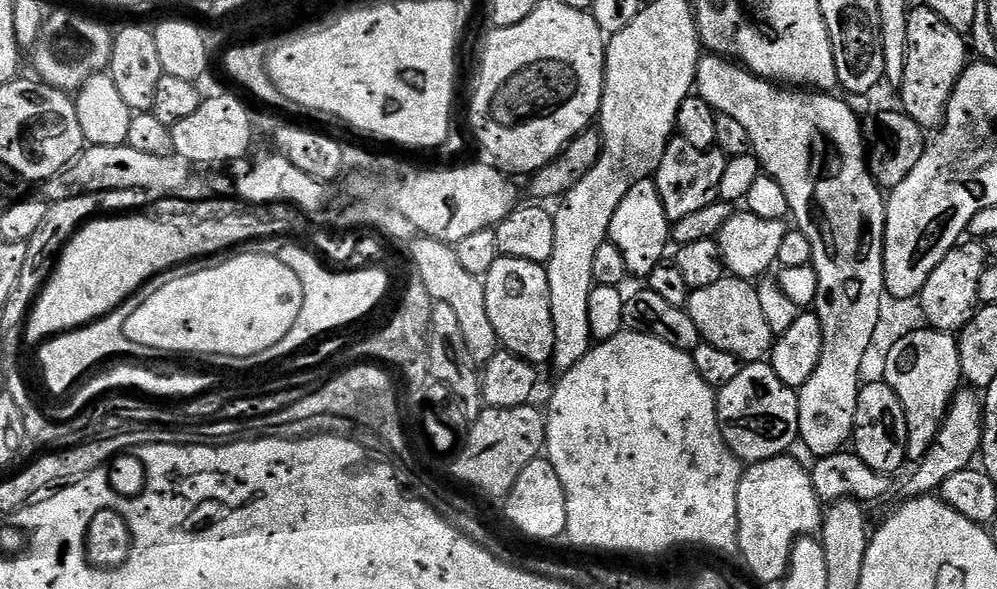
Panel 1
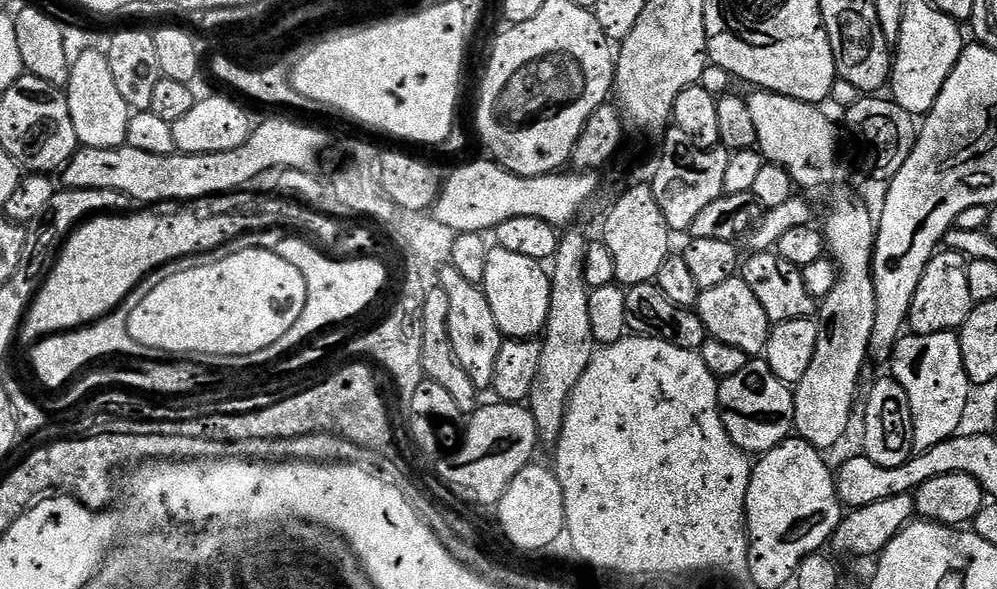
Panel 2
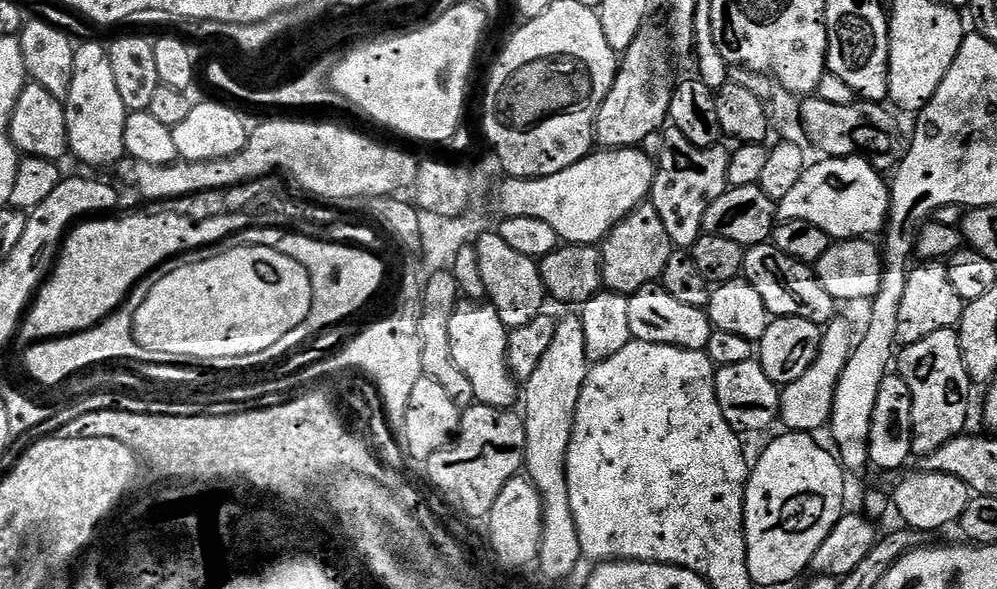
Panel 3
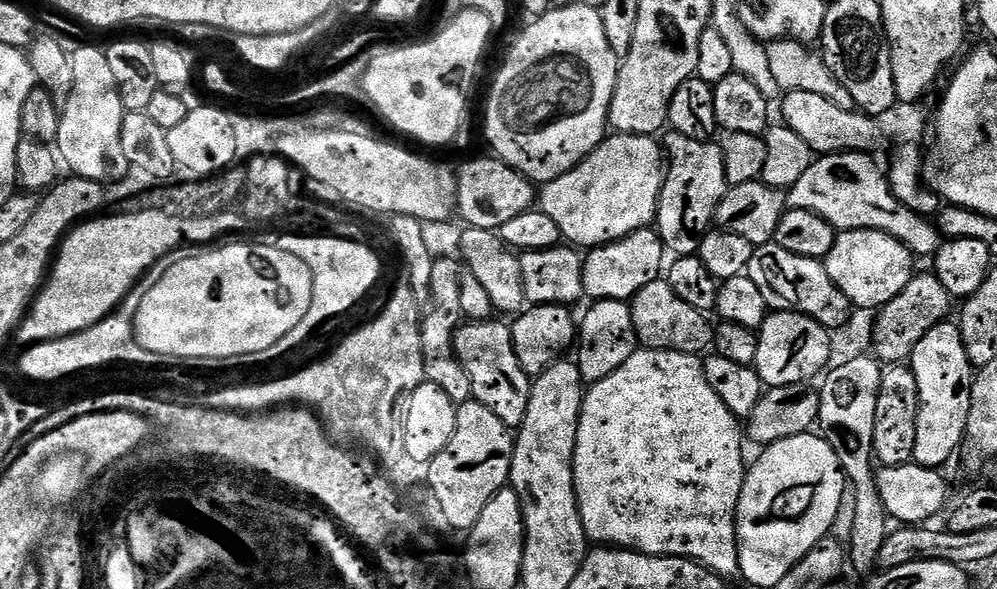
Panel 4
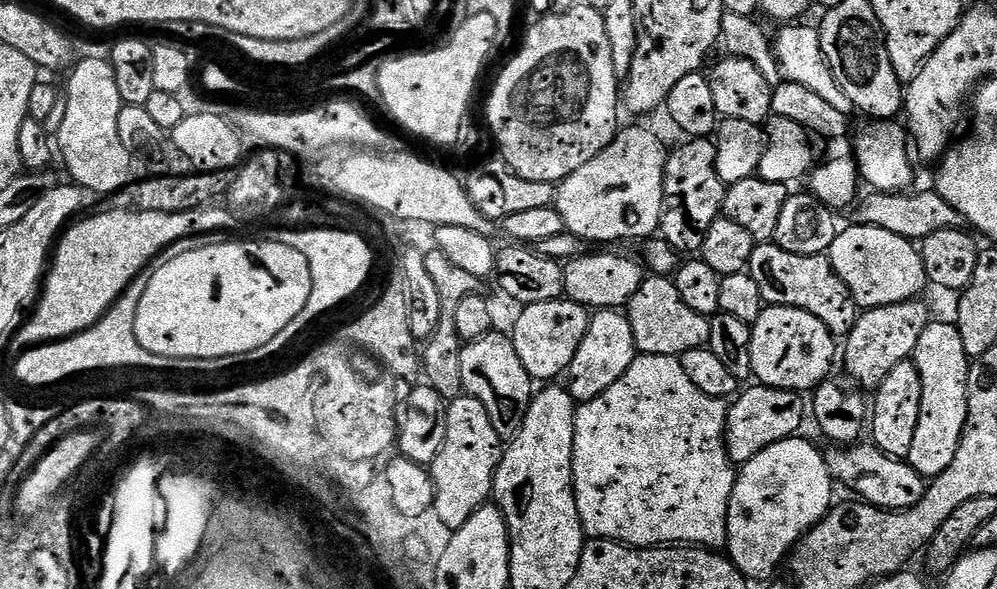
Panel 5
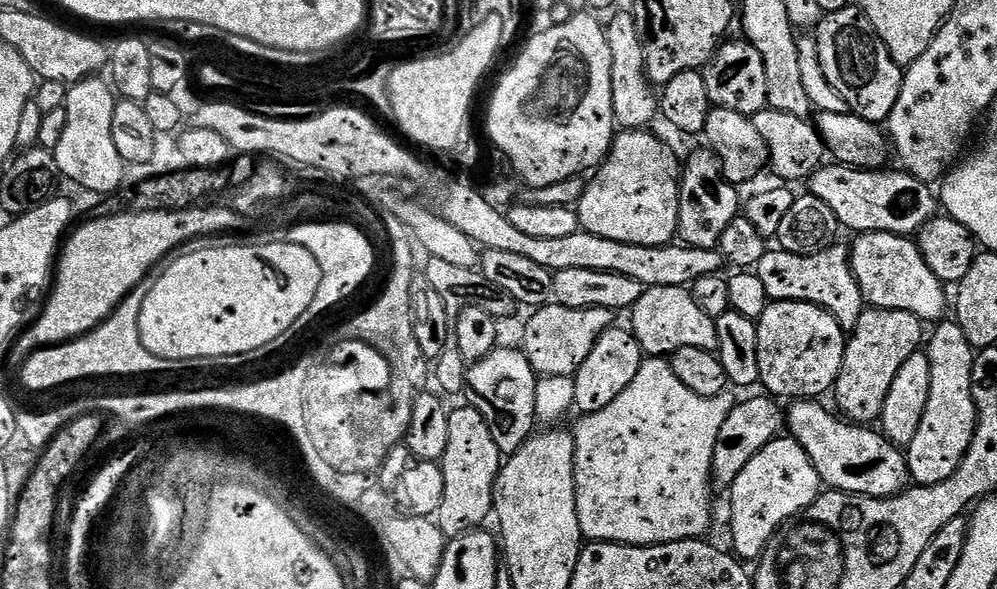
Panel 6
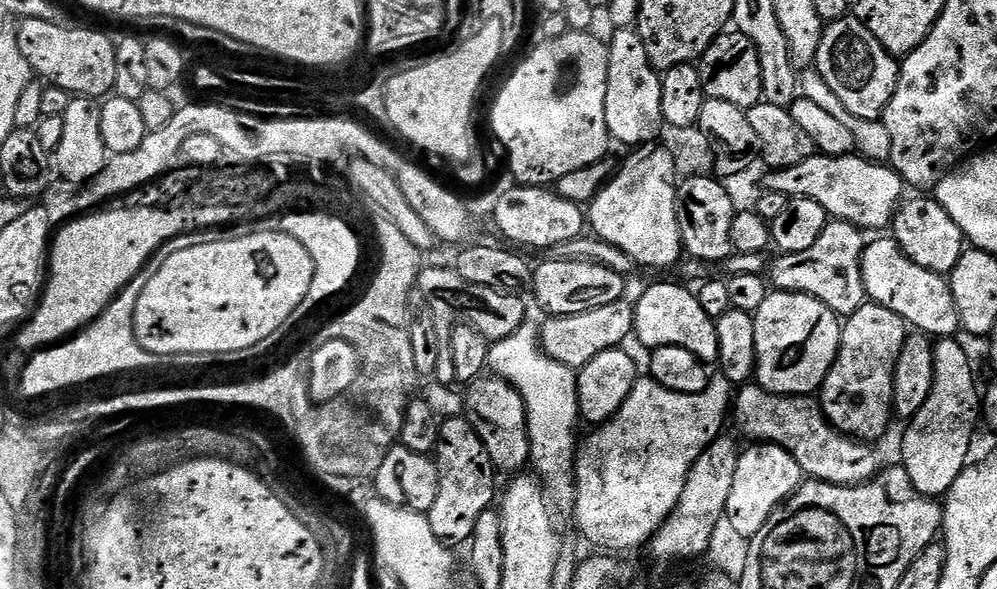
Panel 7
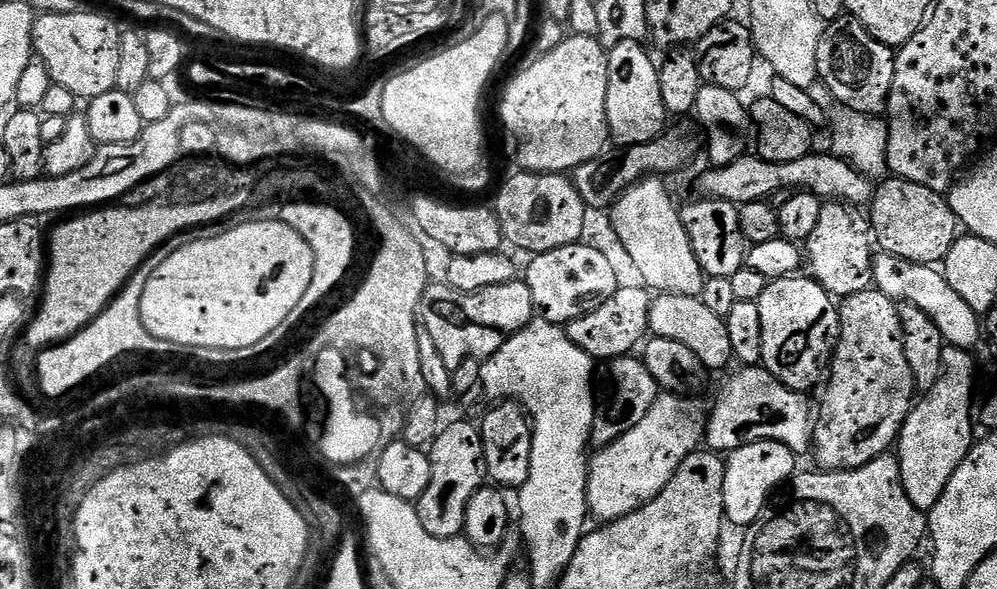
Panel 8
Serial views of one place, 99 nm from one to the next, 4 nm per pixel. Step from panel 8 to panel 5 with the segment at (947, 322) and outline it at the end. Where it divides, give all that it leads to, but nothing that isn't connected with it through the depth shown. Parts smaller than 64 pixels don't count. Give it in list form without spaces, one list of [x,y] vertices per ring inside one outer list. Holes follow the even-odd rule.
[[[853,223],[853,228],[837,231],[832,247],[826,255],[838,278],[846,282],[850,294],[861,309],[881,308],[917,299],[928,284],[928,275],[920,257],[920,249],[913,241],[873,224]]]

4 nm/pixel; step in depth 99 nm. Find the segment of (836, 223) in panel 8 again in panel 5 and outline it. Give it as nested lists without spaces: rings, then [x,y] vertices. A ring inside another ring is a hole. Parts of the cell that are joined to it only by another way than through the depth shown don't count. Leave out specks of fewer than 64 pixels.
[[[760,242],[750,258],[747,273],[754,278],[754,282],[758,282],[765,305],[781,304],[787,308],[806,310],[821,320],[826,330],[830,330],[836,338],[847,338],[854,330],[858,315],[856,299],[850,294],[846,282],[838,278],[827,255],[790,254],[774,242]]]

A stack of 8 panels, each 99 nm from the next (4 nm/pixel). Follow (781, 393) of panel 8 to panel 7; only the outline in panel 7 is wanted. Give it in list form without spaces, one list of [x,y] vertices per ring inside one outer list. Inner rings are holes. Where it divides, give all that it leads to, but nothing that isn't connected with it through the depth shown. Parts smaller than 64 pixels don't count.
[[[752,386],[739,389],[738,407],[734,416],[740,419],[749,441],[771,442],[784,448],[799,462],[801,473],[805,477],[824,480],[828,484],[858,484],[871,480],[881,471],[880,456],[872,449],[875,447],[837,431],[815,399],[806,396],[780,396],[759,386],[748,387]]]

